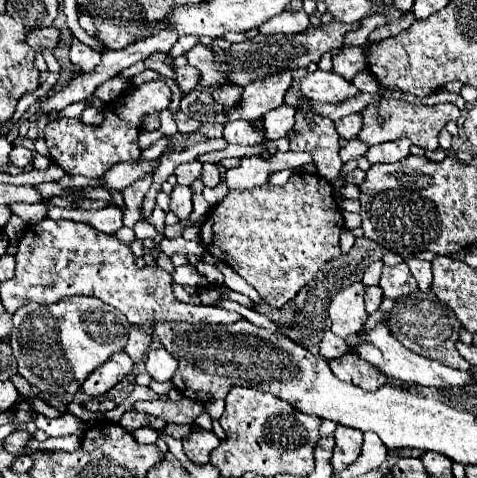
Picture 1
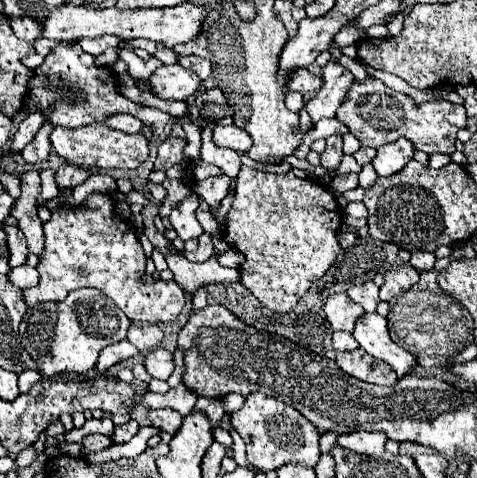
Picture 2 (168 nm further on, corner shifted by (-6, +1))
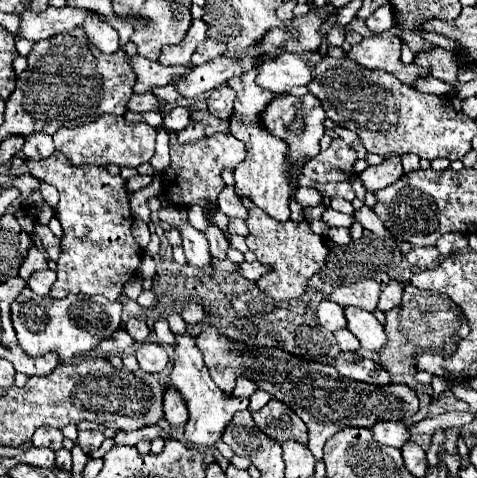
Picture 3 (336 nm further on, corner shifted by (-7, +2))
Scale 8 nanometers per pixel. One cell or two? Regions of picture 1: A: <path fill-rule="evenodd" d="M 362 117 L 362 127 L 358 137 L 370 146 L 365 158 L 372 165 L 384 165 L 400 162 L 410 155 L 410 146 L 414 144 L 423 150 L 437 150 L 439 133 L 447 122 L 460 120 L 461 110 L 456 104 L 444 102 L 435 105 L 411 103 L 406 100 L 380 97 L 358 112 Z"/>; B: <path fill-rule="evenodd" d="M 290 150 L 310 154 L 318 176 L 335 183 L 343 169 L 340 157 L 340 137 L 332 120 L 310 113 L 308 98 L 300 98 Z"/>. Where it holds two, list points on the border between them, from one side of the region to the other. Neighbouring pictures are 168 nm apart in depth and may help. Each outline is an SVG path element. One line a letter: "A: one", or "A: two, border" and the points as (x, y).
A: two, border (412, 143), (406, 137), (399, 137), (370, 146)
B: one

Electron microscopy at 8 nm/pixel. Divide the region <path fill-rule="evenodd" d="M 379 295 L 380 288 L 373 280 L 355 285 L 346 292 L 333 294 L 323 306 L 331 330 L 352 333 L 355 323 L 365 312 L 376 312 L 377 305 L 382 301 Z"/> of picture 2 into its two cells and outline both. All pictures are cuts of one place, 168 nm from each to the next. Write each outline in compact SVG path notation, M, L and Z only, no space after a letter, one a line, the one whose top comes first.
M373 280L365 281L365 283L361 283L361 285L355 285L346 292L347 295L350 295L351 299L354 299L357 304L361 305L367 313L375 313L377 305L382 301L382 299L379 298L380 288L373 283Z
M347 292L333 294L324 303L323 309L333 332L352 333L357 320L365 314L363 307L351 299Z

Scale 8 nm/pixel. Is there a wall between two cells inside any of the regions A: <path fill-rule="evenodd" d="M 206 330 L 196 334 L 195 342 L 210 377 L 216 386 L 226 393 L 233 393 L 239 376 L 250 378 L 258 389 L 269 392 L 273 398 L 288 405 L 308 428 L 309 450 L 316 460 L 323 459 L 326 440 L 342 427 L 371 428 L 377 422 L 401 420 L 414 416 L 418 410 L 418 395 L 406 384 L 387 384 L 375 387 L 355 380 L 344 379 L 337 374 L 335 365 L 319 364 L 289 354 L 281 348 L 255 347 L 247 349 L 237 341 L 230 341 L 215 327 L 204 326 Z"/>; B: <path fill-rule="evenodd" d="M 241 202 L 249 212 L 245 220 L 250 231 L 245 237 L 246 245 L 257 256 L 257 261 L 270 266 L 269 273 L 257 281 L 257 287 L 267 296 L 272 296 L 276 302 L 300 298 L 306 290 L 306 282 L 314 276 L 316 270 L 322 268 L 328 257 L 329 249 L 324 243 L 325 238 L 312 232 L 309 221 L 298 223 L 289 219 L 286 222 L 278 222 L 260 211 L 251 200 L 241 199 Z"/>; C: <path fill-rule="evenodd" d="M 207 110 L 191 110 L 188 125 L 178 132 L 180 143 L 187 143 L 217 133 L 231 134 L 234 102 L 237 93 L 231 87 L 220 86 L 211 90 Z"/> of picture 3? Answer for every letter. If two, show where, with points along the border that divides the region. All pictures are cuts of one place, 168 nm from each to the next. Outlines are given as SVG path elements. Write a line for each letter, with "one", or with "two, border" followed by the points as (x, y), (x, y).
A: one
B: one
C: two, border (209, 108), (209, 111), (217, 117), (226, 118), (231, 115)

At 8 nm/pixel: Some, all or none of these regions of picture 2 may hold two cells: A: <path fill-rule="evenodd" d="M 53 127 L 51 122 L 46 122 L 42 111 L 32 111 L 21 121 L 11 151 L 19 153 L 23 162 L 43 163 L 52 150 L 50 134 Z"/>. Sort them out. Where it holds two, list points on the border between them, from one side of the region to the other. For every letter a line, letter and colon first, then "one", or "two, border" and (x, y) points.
A: two, border (45, 121), (35, 136), (18, 152)

